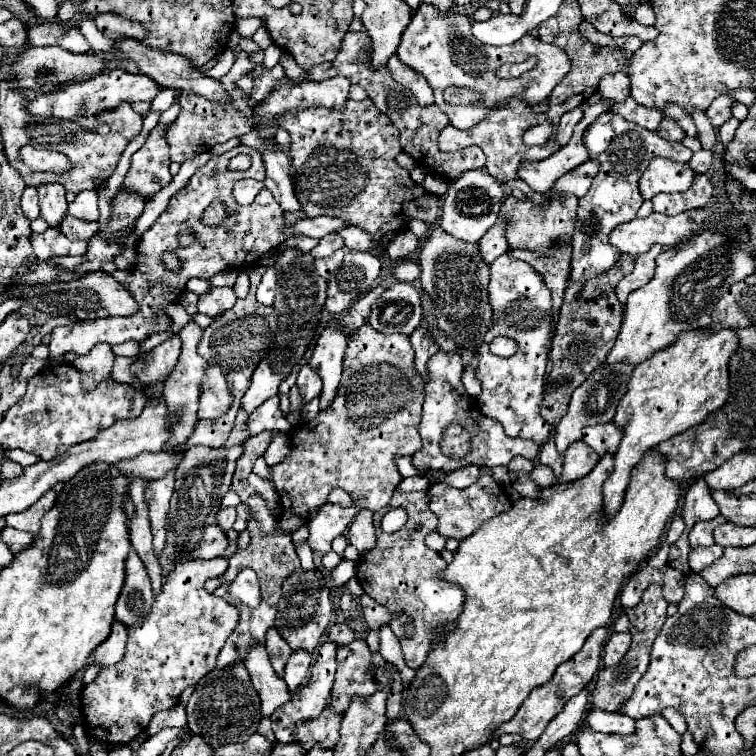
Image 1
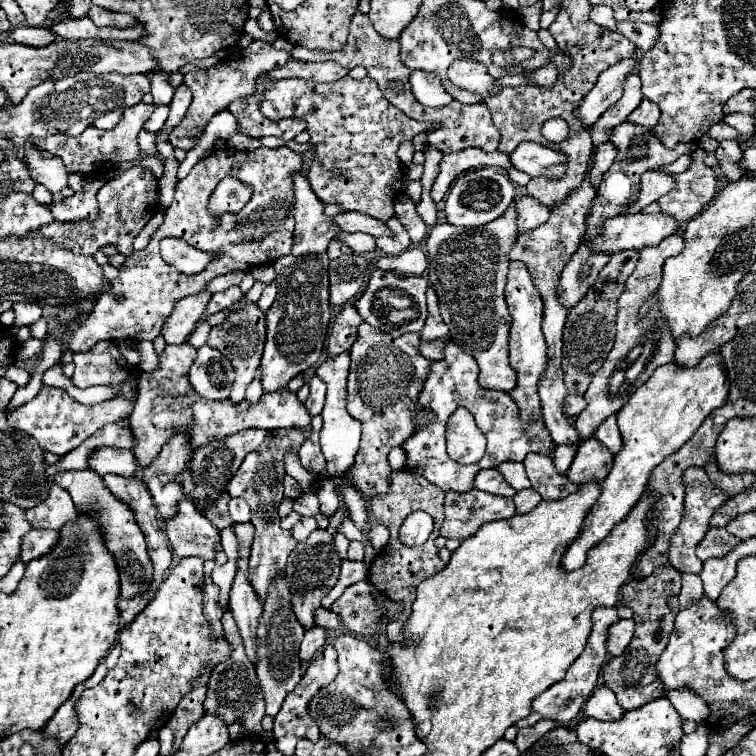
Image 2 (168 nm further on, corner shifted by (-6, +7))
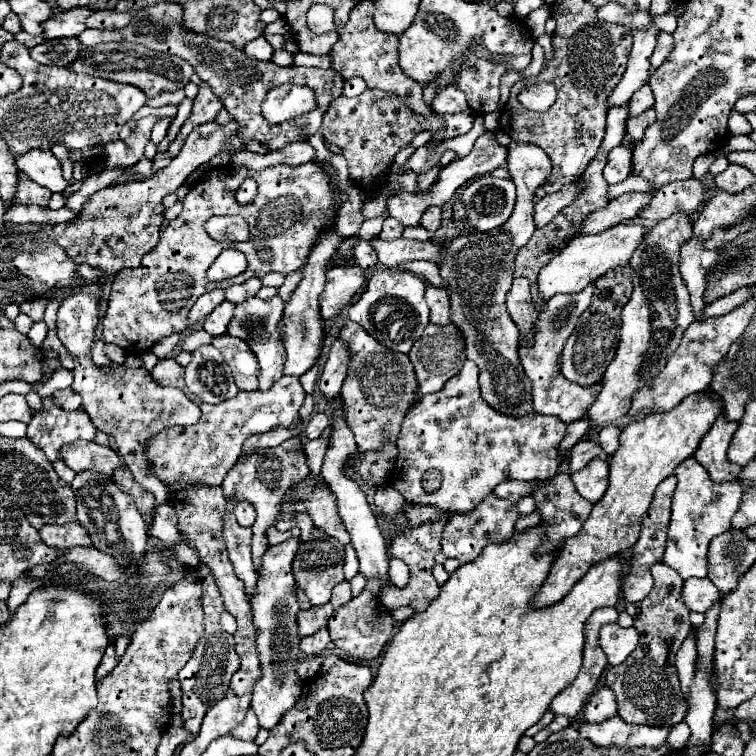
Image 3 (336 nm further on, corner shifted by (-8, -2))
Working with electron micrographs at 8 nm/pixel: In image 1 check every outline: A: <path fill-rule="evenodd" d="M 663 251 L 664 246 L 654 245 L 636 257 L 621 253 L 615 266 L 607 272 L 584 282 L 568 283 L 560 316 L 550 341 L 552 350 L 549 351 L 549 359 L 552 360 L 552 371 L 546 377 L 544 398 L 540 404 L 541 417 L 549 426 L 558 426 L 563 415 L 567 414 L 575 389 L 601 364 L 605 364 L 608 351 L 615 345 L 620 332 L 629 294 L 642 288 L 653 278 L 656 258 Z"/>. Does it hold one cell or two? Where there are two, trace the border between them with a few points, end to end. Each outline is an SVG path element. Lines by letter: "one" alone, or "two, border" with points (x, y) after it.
A: two, border (635, 257), (633, 268), (614, 286), (614, 293), (618, 302), (623, 307)

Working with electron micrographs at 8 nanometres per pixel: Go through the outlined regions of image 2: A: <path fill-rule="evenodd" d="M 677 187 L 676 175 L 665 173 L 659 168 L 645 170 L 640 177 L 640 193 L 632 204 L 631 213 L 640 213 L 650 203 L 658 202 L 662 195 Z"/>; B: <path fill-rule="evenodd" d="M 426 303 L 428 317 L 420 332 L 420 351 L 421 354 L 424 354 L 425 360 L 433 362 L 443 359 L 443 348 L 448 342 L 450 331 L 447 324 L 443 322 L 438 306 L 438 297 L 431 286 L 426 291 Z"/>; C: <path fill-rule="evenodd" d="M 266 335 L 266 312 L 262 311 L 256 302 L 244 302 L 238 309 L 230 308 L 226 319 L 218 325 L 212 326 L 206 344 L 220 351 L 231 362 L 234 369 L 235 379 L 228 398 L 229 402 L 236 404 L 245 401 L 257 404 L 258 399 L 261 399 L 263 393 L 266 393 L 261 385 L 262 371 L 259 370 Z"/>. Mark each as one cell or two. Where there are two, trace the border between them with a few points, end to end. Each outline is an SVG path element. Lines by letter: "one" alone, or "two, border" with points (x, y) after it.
A: one
B: two, border (421, 338), (429, 341), (441, 338), (447, 340)
C: two, border (258, 369), (246, 387), (244, 400)

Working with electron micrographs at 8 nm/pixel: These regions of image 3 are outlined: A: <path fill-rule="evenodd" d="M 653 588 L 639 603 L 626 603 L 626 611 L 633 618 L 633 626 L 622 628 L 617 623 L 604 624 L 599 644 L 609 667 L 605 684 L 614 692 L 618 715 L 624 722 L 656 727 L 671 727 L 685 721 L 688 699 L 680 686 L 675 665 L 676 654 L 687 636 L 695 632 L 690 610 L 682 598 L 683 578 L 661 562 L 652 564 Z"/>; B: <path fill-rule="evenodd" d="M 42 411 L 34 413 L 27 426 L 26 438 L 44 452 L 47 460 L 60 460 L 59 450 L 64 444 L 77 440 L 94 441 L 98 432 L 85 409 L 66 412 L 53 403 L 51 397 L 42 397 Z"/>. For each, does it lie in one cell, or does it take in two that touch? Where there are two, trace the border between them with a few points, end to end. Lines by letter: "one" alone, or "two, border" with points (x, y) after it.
A: two, border (633, 626), (638, 634), (638, 643), (623, 661), (617, 665), (609, 666)
B: one

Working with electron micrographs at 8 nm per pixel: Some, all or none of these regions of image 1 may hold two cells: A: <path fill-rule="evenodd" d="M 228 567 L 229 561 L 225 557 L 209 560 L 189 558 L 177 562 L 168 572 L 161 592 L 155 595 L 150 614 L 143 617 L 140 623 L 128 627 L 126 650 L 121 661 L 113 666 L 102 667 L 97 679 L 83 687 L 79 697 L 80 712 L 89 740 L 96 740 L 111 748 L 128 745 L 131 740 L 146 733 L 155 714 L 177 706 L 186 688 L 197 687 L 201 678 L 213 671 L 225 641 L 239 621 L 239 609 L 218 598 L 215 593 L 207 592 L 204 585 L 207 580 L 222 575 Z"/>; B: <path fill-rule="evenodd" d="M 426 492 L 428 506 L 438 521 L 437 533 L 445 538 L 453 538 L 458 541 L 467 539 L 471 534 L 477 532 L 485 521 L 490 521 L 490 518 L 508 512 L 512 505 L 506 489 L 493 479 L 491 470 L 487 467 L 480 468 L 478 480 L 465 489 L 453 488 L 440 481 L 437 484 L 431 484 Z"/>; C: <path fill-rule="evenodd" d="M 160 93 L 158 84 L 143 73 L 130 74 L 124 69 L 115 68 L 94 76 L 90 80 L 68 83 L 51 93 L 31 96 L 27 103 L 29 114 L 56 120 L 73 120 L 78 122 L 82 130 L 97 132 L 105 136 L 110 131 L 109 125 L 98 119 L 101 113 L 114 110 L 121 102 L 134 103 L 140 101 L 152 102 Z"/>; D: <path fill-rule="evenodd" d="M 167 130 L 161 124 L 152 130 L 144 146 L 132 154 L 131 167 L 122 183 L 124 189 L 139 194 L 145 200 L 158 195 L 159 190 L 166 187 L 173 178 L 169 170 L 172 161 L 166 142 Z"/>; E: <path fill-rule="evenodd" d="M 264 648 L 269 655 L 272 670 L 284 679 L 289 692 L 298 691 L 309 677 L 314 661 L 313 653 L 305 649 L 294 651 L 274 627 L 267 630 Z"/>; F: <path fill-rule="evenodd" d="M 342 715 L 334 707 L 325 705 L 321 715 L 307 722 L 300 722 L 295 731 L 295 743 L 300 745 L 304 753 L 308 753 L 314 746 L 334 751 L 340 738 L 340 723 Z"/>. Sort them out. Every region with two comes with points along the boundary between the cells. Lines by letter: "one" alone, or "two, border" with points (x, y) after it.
A: one
B: one
C: one
D: one
E: two, border (293, 650), (284, 664), (283, 677)
F: one

